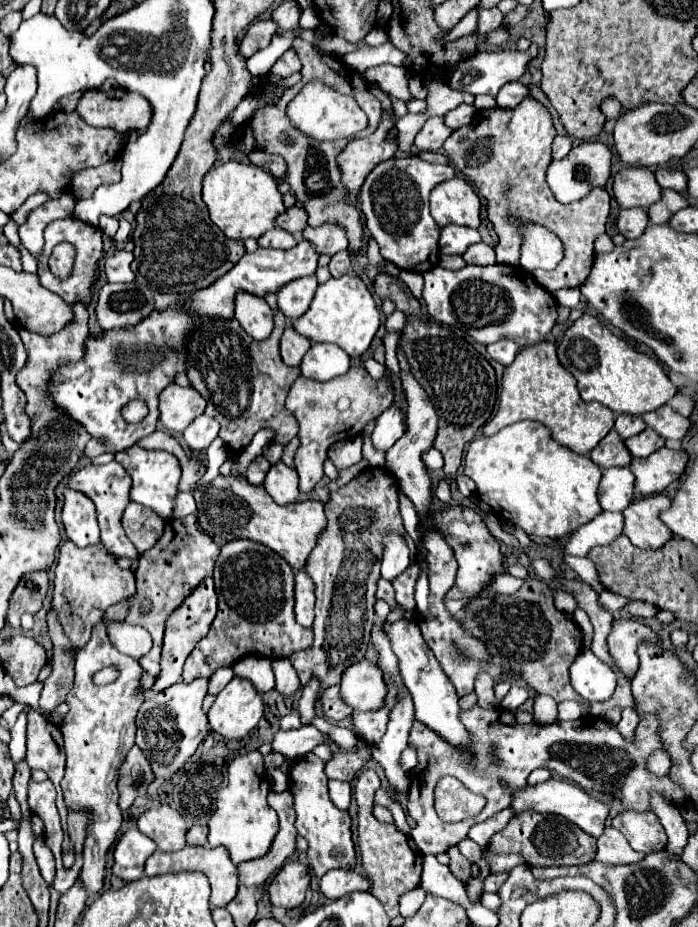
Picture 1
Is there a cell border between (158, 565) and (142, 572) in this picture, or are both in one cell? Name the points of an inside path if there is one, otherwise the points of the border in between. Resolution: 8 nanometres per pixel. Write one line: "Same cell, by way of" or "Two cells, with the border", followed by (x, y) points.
Same cell, by way of (148, 565)

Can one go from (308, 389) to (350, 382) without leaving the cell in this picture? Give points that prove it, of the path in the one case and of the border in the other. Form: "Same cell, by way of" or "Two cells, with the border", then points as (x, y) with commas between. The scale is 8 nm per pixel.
Same cell, by way of (324, 397)

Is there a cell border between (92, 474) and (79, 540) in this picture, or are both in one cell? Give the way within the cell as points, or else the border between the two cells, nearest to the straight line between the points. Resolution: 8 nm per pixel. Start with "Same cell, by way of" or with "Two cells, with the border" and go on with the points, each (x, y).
Two cells, with the border (68, 488), (84, 493), (95, 504), (96, 518), (100, 527), (100, 542)

